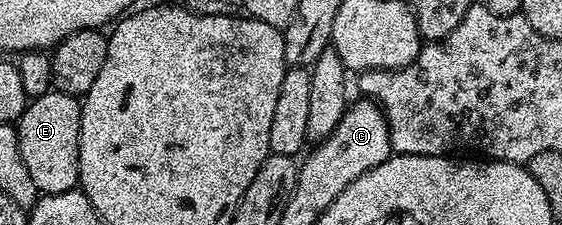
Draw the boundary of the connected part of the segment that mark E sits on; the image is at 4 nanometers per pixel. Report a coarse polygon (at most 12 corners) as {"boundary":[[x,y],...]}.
{"boundary":[[49,90],[17,121],[43,195],[76,190],[80,100]]}

